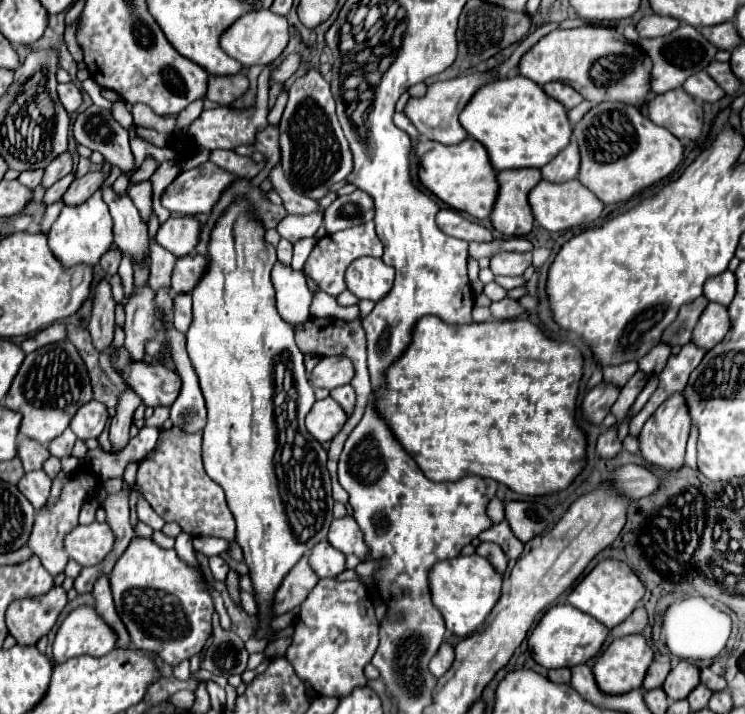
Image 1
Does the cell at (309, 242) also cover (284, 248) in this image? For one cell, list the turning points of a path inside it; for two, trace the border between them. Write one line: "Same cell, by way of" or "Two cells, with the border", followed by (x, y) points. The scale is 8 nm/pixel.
Two cells, with the border (290, 266), (290, 264), (292, 263), (294, 253), (294, 245)

